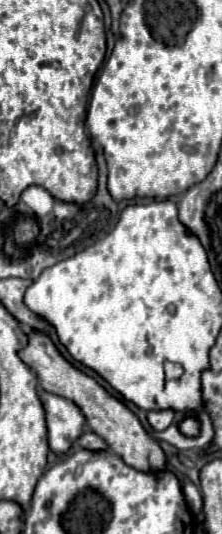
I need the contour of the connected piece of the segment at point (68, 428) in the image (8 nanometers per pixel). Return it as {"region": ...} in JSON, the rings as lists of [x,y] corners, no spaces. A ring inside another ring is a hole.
{"region":[[[41,388],[37,390],[37,394],[45,408],[49,448],[61,456],[69,452],[69,448],[81,436],[83,426],[85,426],[83,414],[79,412],[79,408],[75,408],[75,404],[71,404],[69,400],[63,400],[61,396],[55,396]]]}

